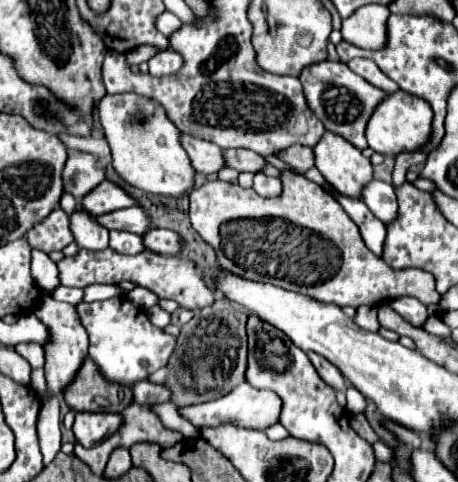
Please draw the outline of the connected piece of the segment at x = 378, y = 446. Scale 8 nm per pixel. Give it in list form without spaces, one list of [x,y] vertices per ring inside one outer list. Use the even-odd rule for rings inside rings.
[[[377,441],[377,443],[373,445],[373,449],[375,449],[375,457],[377,457],[377,461],[381,461],[381,463],[393,463],[395,449],[393,449],[391,445],[385,445],[385,443]]]

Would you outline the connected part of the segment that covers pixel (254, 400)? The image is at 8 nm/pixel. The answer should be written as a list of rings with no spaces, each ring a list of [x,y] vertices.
[[[249,383],[237,385],[233,391],[229,391],[227,395],[223,395],[215,401],[189,405],[189,407],[179,409],[179,413],[189,423],[193,423],[197,429],[219,427],[219,425],[225,425],[225,423],[233,423],[233,425],[245,427],[245,429],[265,429],[265,427],[277,423],[279,411],[281,411],[281,399],[273,391],[259,391],[259,389],[253,389]]]

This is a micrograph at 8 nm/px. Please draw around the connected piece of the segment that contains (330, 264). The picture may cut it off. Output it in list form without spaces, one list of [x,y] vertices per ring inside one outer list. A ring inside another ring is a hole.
[[[283,171],[283,173],[287,173],[287,181],[285,181],[285,191],[281,193],[281,197],[273,197],[273,199],[267,199],[267,197],[261,197],[261,195],[257,195],[255,191],[245,191],[243,187],[239,187],[239,185],[231,185],[231,183],[223,183],[223,181],[211,181],[211,183],[205,183],[203,187],[199,187],[199,189],[193,189],[193,193],[189,195],[189,203],[191,203],[191,207],[189,207],[189,219],[191,219],[191,225],[193,225],[193,229],[217,251],[217,261],[219,261],[219,265],[223,267],[223,269],[229,269],[231,273],[237,273],[237,275],[241,275],[241,277],[249,277],[251,281],[265,281],[265,283],[271,283],[271,285],[277,285],[277,287],[283,287],[283,289],[289,289],[289,291],[297,291],[297,293],[305,293],[305,295],[309,295],[309,297],[317,297],[319,301],[325,301],[325,303],[337,303],[337,305],[341,305],[341,307],[345,307],[345,305],[351,305],[351,307],[361,307],[361,305],[369,305],[369,307],[375,307],[375,305],[381,305],[383,301],[387,301],[389,297],[391,299],[395,299],[395,297],[405,297],[405,295],[409,295],[409,297],[415,297],[415,299],[419,299],[419,301],[423,301],[425,305],[437,305],[439,301],[441,301],[441,295],[437,292],[435,288],[435,281],[433,281],[433,275],[431,273],[425,273],[425,271],[417,271],[417,269],[405,269],[405,271],[397,271],[397,269],[391,269],[389,265],[385,265],[385,261],[383,259],[377,259],[377,257],[373,257],[373,253],[369,253],[369,249],[365,247],[365,243],[363,243],[363,239],[361,239],[361,233],[359,233],[359,229],[357,229],[357,225],[353,223],[353,219],[345,213],[345,209],[335,201],[335,197],[331,197],[329,193],[325,193],[317,183],[313,183],[313,181],[309,181],[309,179],[305,179],[303,175],[297,175],[297,173],[289,173],[289,171]],[[241,217],[247,217],[247,219],[263,219],[263,221],[277,221],[277,229],[273,227],[271,229],[271,225],[269,225],[269,239],[263,239],[263,241],[231,241],[231,243],[235,243],[235,245],[223,245],[225,241],[223,241],[223,237],[221,237],[221,225],[223,223],[227,223],[227,221],[233,221],[233,219],[241,219]]]

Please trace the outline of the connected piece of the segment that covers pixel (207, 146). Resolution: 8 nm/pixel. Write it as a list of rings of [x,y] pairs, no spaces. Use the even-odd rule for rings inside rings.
[[[181,135],[181,143],[185,145],[185,151],[189,153],[193,167],[199,173],[211,175],[211,173],[219,173],[223,167],[227,167],[221,147],[217,147],[209,141],[197,141],[195,137],[189,137],[189,135]]]

